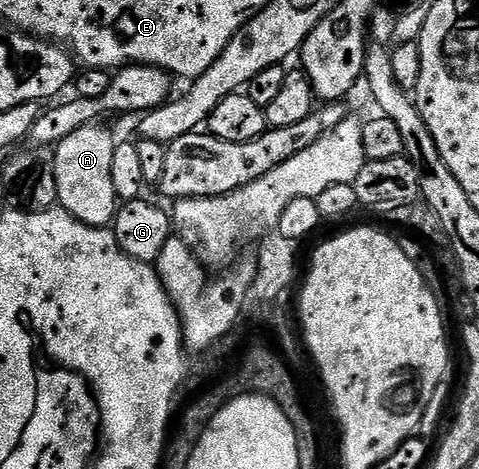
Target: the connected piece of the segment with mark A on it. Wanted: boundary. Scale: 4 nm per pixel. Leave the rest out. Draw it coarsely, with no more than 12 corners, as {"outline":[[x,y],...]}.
{"outline":[[99,123],[51,157],[56,199],[78,222],[116,217],[114,150]]}

